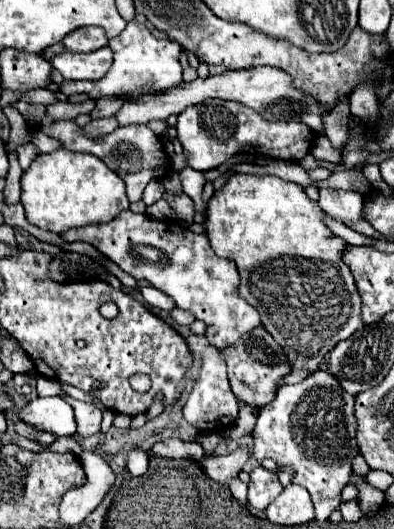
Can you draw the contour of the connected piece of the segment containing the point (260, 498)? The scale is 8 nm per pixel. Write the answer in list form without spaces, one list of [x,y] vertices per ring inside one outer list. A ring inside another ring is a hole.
[[[256,467],[250,473],[248,483],[248,503],[254,509],[266,509],[282,491],[282,483],[278,481],[278,475],[274,471],[268,471],[264,467]]]

